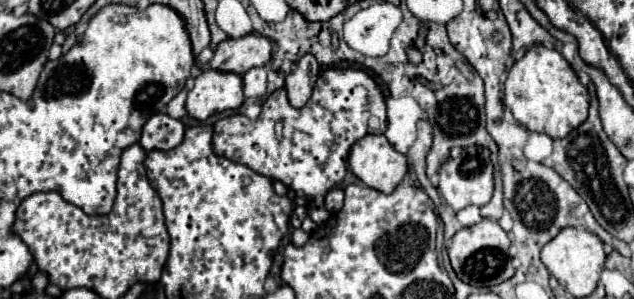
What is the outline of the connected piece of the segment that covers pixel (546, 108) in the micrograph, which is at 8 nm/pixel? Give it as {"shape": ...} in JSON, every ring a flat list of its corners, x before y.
{"shape":[[532,46,522,60,514,62,514,66,508,70,506,82,504,82,504,106,512,112,514,120,522,126,526,126,532,132,548,134,550,138,564,138,574,128,578,128,588,118,588,90,580,84,574,70,568,66,568,62,562,58,558,50,548,50,544,46]]}

